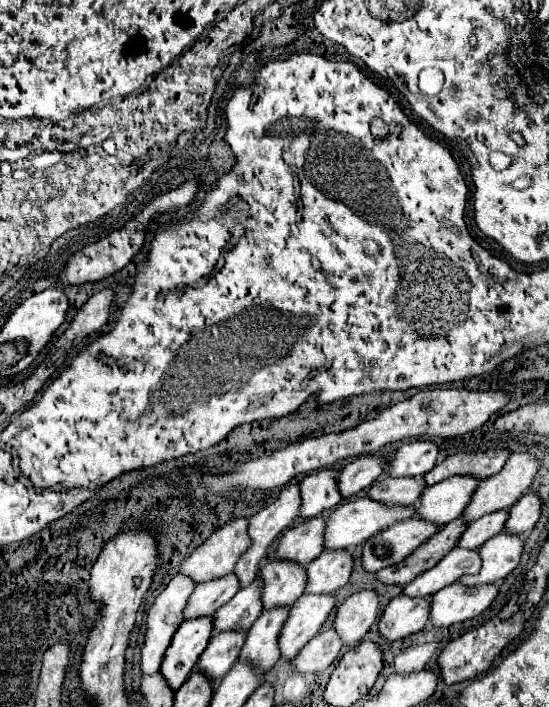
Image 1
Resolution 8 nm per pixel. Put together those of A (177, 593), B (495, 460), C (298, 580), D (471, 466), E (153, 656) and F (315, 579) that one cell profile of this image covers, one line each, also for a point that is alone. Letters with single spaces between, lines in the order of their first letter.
A E
B D
C
F

